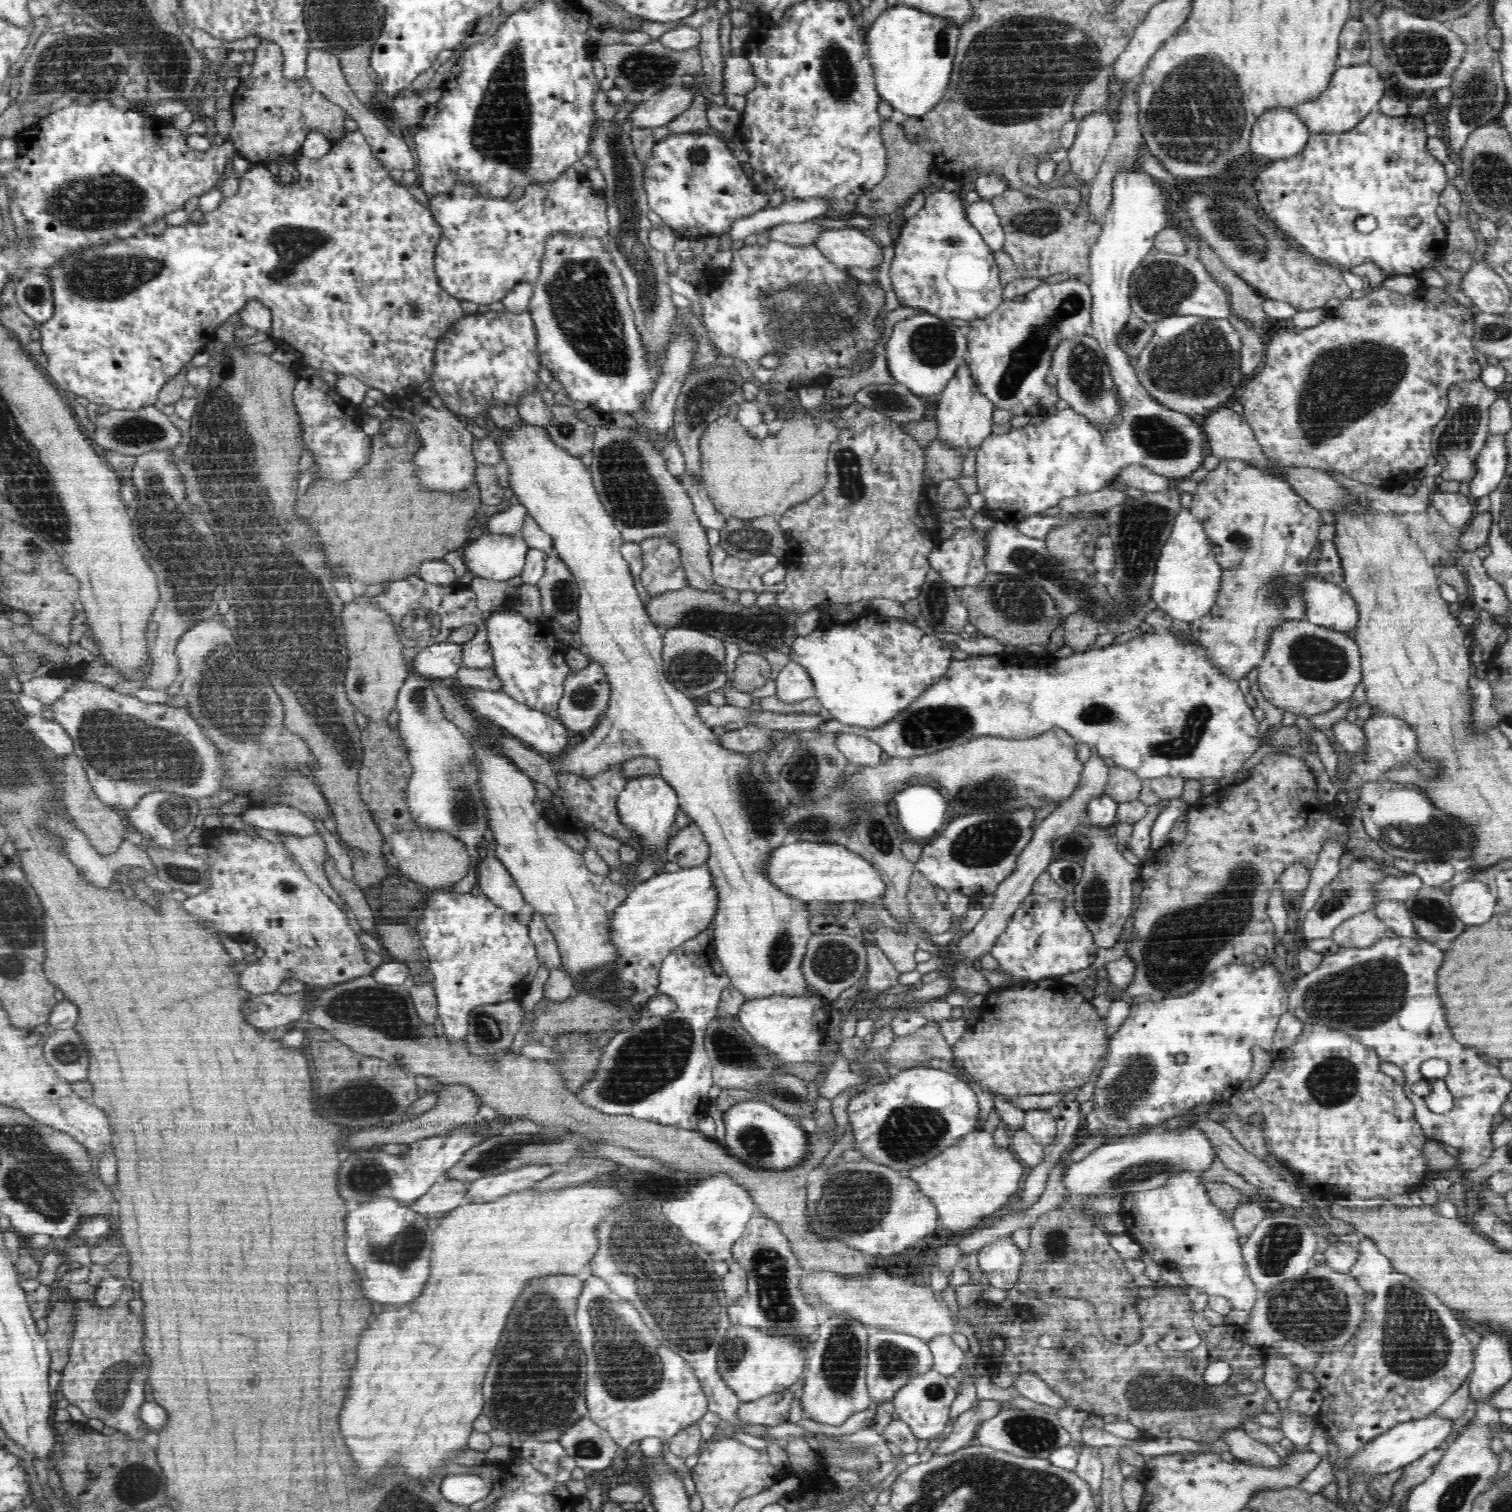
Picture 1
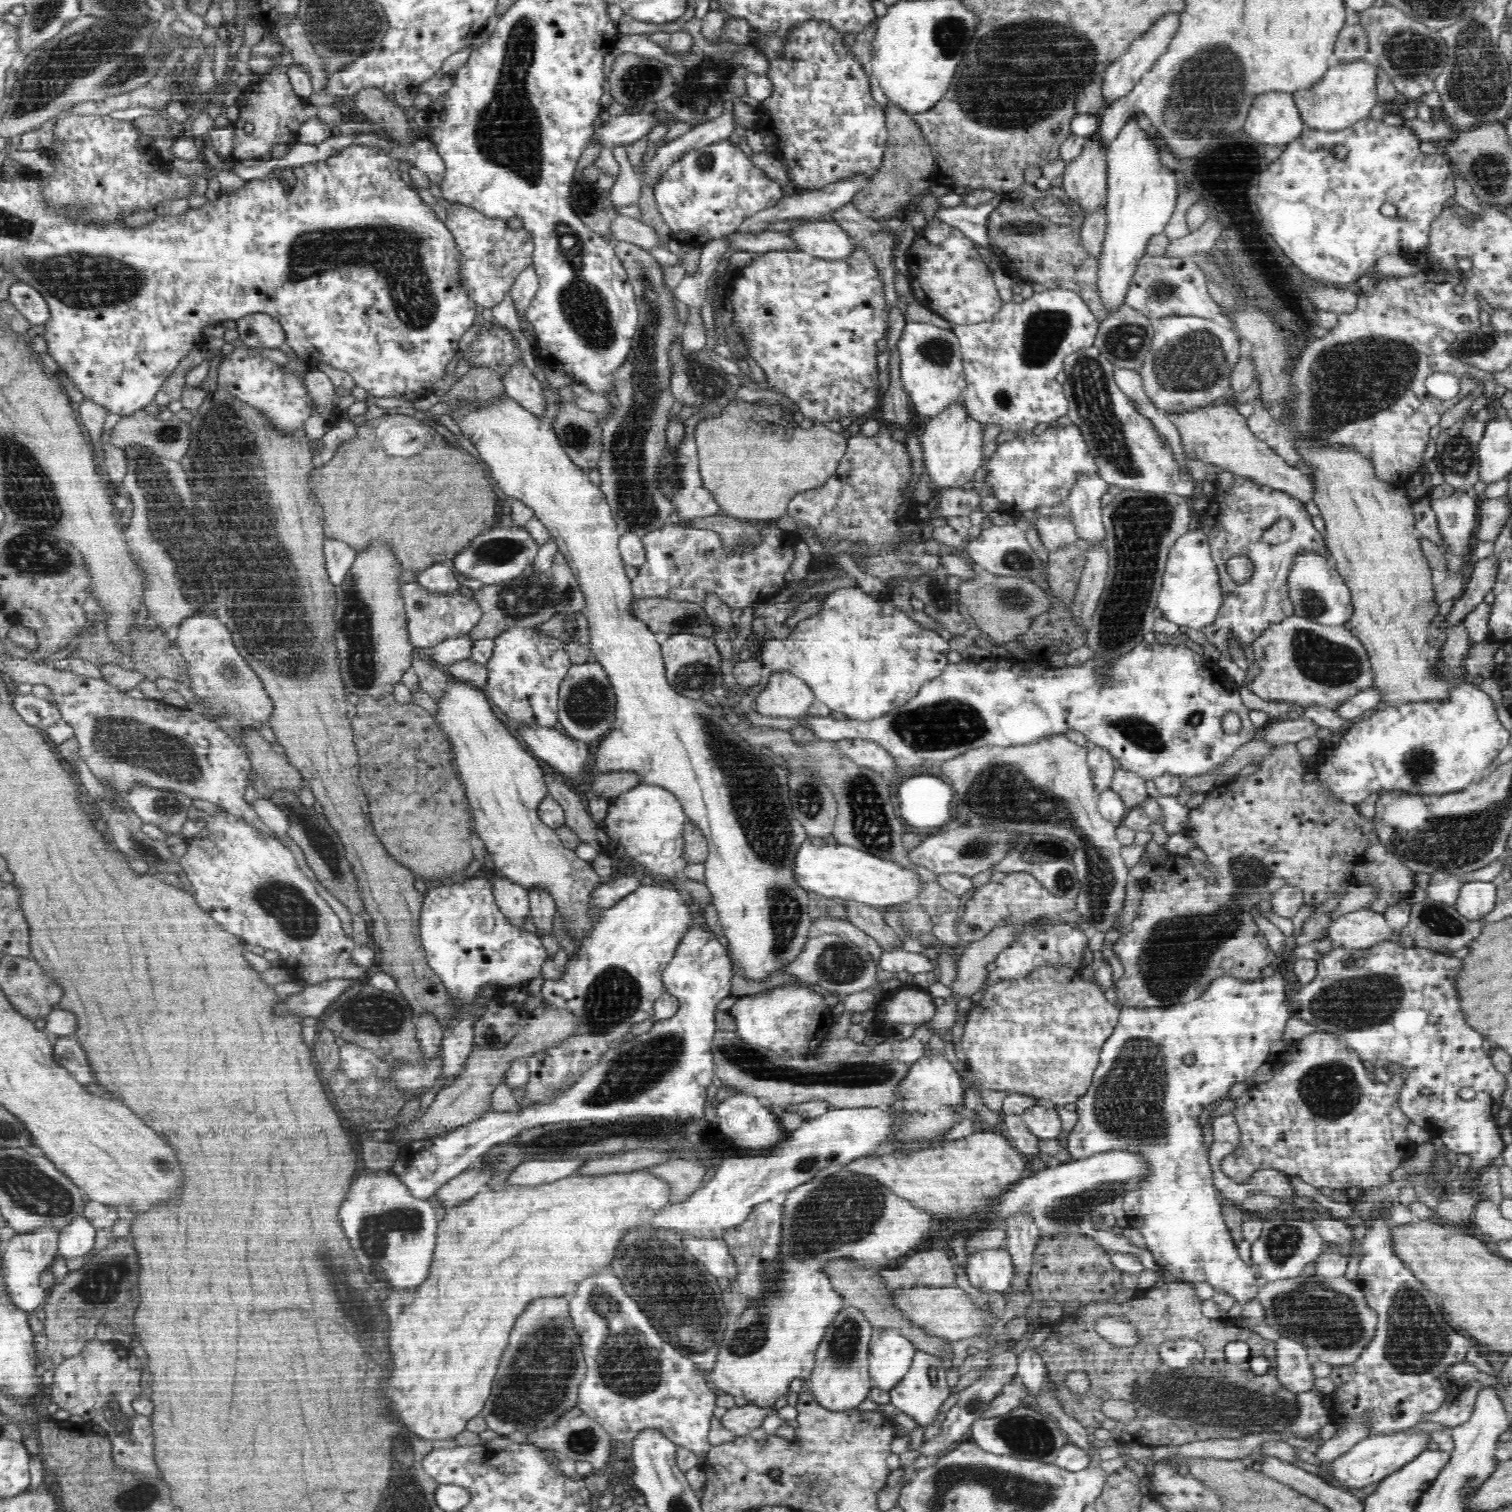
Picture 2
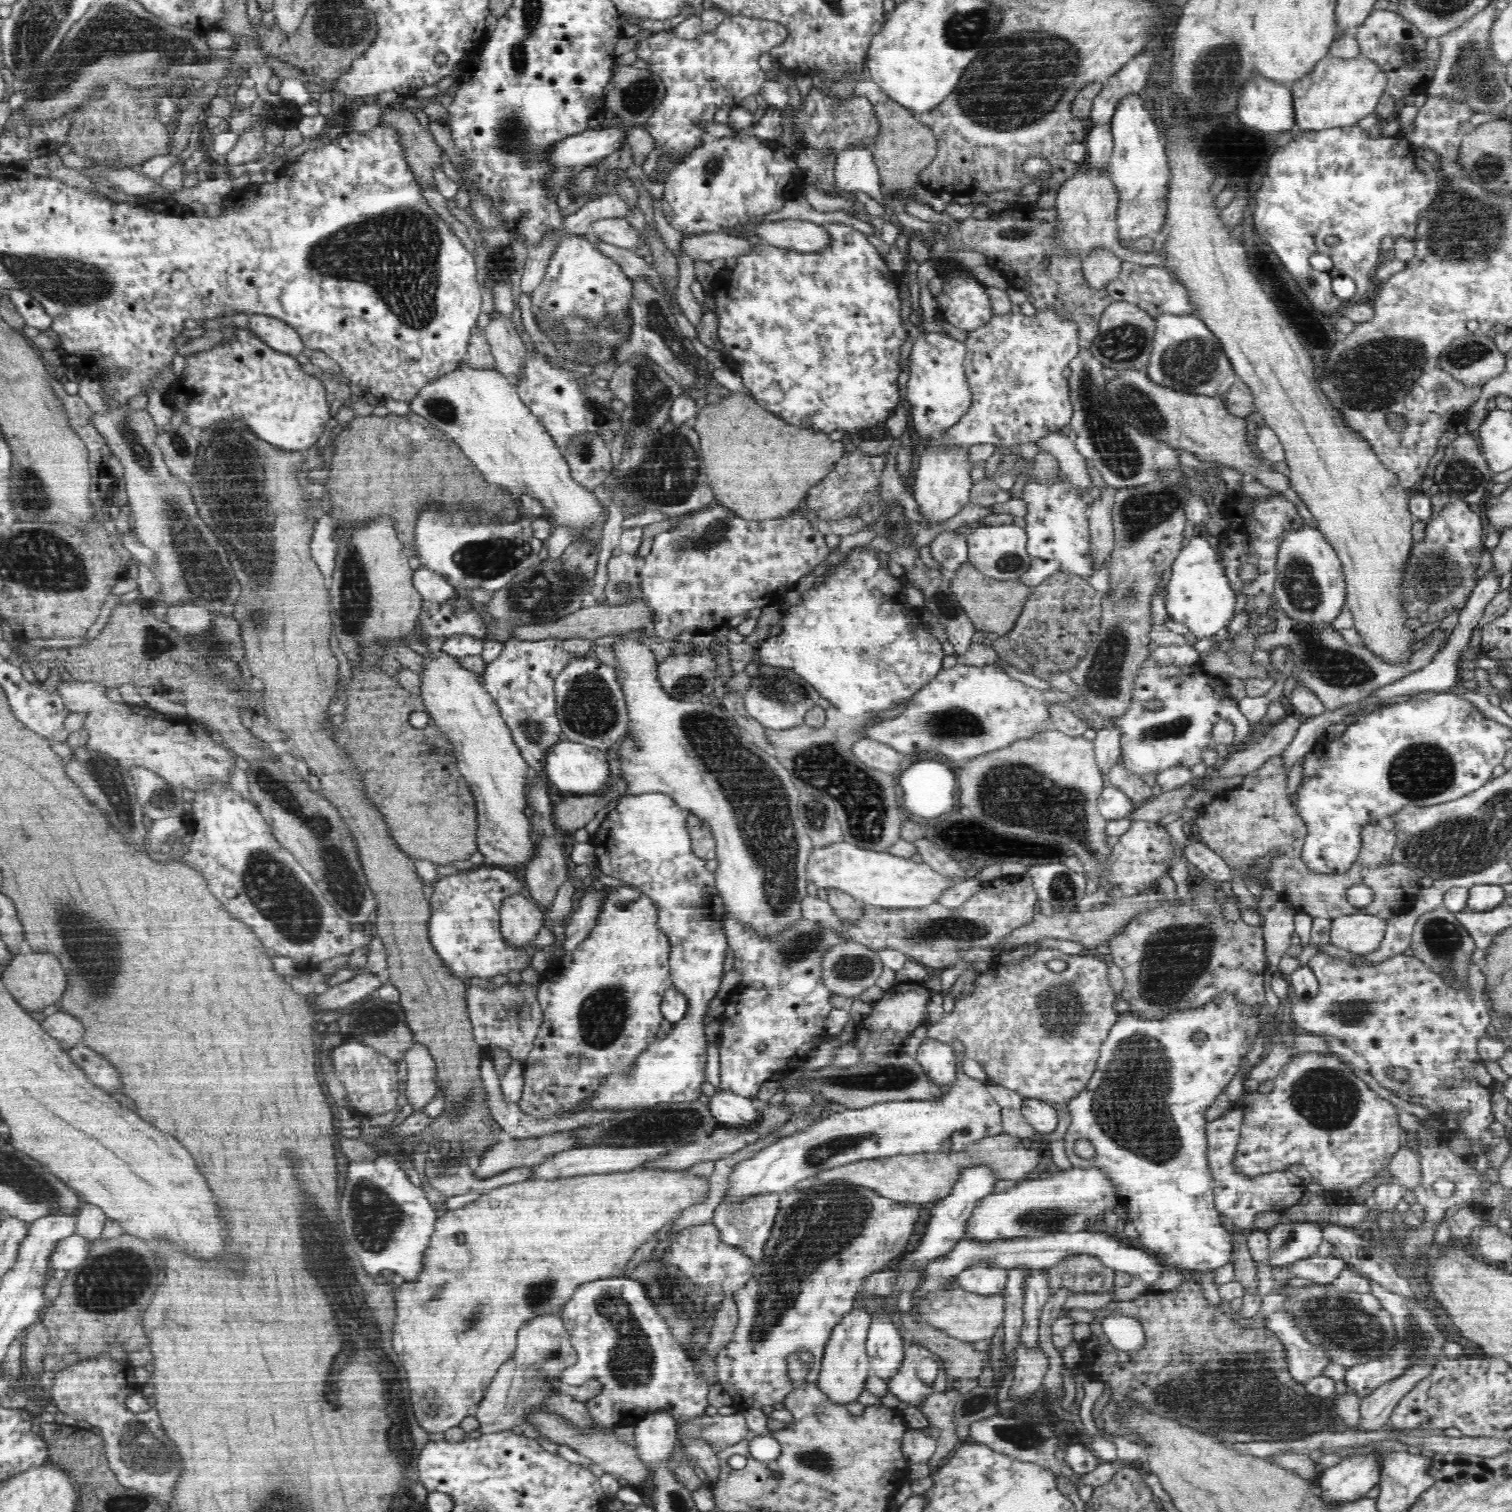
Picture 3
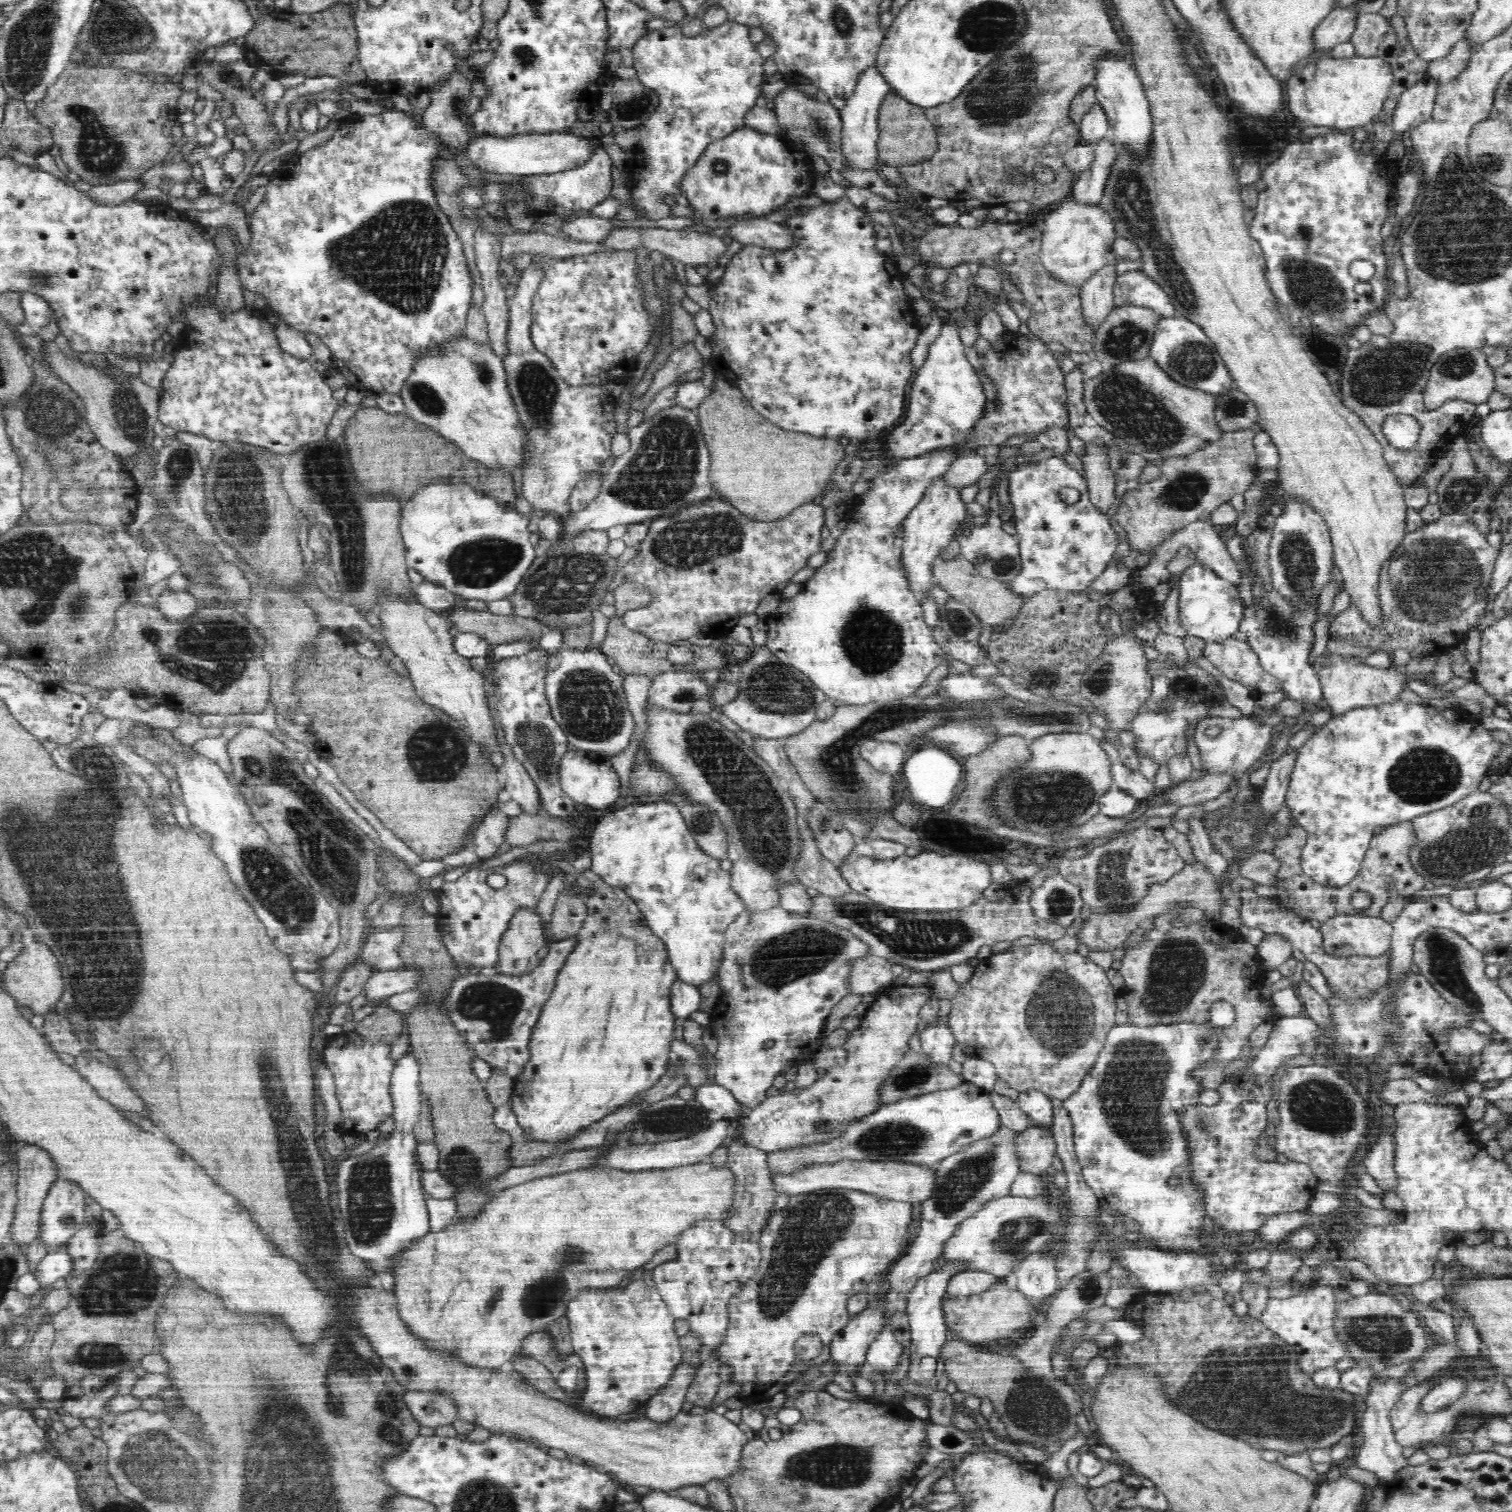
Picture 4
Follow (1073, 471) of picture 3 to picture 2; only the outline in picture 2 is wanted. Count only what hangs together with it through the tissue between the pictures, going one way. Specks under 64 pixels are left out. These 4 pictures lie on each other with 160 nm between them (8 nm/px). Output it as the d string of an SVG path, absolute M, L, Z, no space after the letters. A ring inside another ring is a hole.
M1082 475L1070 491L1068 504L1072 523L1085 546L1104 543L1107 532L1102 518L1101 498L1108 484L1096 475Z

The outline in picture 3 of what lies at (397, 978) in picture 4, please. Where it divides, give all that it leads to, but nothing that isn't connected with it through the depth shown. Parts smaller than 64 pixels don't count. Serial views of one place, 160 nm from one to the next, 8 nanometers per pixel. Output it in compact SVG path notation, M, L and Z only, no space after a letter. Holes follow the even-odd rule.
M361 973L353 977L350 981L338 984L328 991L318 994L314 999L317 1013L320 1009L336 1010L345 1009L350 1004L362 1000L369 995L376 994L383 986L380 978L373 973Z

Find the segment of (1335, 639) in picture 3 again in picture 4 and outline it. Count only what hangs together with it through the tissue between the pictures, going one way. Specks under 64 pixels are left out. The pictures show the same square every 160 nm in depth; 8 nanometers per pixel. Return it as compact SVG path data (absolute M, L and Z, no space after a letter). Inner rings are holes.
M1342 654L1336 655L1328 668L1316 672L1320 676L1320 686L1324 690L1323 698L1326 700L1328 708L1332 710L1332 717L1345 715L1346 712L1354 708L1374 707L1400 701L1402 686L1406 684L1404 674L1394 672L1392 667L1388 667L1388 670L1380 670L1376 667L1368 668L1368 666L1362 666L1362 662L1356 664L1352 660L1350 662L1342 660L1338 664L1338 658L1342 658Z

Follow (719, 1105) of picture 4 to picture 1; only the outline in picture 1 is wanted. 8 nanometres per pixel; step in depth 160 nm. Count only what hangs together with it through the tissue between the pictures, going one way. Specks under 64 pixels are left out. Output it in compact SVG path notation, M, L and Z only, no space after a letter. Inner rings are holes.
M749 1100L733 1104L723 1114L723 1123L724 1147L748 1167L785 1171L798 1166L809 1152L810 1135L802 1130L799 1119L780 1113L764 1101Z

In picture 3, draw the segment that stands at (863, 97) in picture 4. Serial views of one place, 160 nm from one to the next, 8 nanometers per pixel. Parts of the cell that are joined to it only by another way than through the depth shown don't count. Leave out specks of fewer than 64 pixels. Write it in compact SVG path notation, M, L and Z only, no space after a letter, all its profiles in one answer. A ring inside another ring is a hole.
M850 146L848 150L841 150L837 154L834 170L836 186L848 192L865 192L880 205L884 205L880 175L872 149Z

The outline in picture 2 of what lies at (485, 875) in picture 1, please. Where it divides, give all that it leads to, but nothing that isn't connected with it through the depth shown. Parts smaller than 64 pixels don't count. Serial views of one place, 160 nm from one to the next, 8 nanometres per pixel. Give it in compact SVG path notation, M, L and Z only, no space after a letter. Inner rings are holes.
M496 873L491 878L494 885L494 898L499 911L509 919L512 926L521 927L530 915L530 897L527 888L509 878Z

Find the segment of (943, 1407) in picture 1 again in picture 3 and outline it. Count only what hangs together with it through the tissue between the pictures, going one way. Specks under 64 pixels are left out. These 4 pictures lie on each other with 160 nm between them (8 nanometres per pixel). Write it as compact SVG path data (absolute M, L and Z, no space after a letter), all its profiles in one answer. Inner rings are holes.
M906 1343L904 1358L896 1375L888 1380L889 1391L904 1401L906 1406L918 1406L931 1394L946 1390L946 1374L941 1370L932 1386L924 1384L916 1374L917 1362L923 1358L934 1359L943 1367L942 1361L924 1345Z

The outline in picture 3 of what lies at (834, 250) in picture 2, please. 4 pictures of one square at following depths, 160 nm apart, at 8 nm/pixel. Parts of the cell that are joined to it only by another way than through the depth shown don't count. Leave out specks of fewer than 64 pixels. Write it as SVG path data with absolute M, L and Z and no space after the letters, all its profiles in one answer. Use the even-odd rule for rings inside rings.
M799 219L765 221L754 228L754 235L771 248L796 252L822 252L833 238L825 226Z

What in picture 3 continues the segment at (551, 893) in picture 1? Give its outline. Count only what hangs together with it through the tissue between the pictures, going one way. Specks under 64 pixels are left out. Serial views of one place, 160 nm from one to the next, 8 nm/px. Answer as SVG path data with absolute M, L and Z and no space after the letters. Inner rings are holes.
M440 650L437 653L423 656L424 664L421 672L421 697L430 719L435 722L439 731L456 748L456 762L459 772L464 774L468 782L467 790L474 797L477 812L477 851L480 851L492 865L504 866L504 869L516 870L524 866L534 854L534 842L530 840L531 822L522 810L528 808L528 766L518 746L514 745L512 732L500 715L498 706L490 693L484 688L481 676L460 667L458 657L447 655Z

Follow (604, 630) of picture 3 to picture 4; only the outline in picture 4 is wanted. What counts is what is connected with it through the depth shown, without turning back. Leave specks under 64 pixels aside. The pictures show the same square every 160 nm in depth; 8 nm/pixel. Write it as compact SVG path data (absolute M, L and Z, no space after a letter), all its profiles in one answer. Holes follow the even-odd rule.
M460 607L447 618L454 633L473 632L484 637L491 648L502 643L511 643L522 639L538 639L546 631L548 625L536 618L521 616L500 616L490 611L475 611Z

